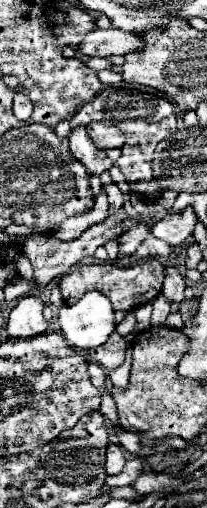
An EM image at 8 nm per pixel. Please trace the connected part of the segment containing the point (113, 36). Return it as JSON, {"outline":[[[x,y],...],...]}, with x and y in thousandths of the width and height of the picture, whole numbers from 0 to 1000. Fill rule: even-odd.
{"outline":[[[556,51],[536,55],[459,55],[420,63],[401,83],[382,87],[382,102],[411,110],[536,110],[536,106],[614,106],[671,98],[691,83],[652,63],[594,63]]]}

